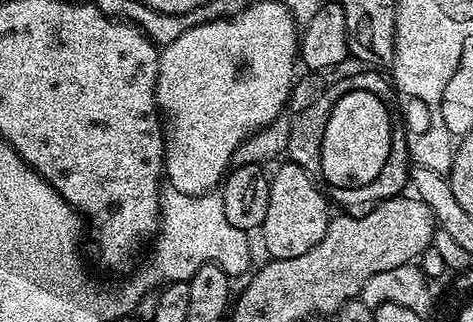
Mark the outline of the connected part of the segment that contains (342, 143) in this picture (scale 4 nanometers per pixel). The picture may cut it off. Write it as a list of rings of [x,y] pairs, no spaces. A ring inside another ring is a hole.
[[[357,87],[351,88],[351,93],[343,92],[332,107],[332,115],[324,127],[324,147],[322,148],[321,180],[327,181],[327,186],[336,188],[358,188],[372,183],[384,168],[384,161],[389,155],[390,116],[384,103],[374,93]]]

